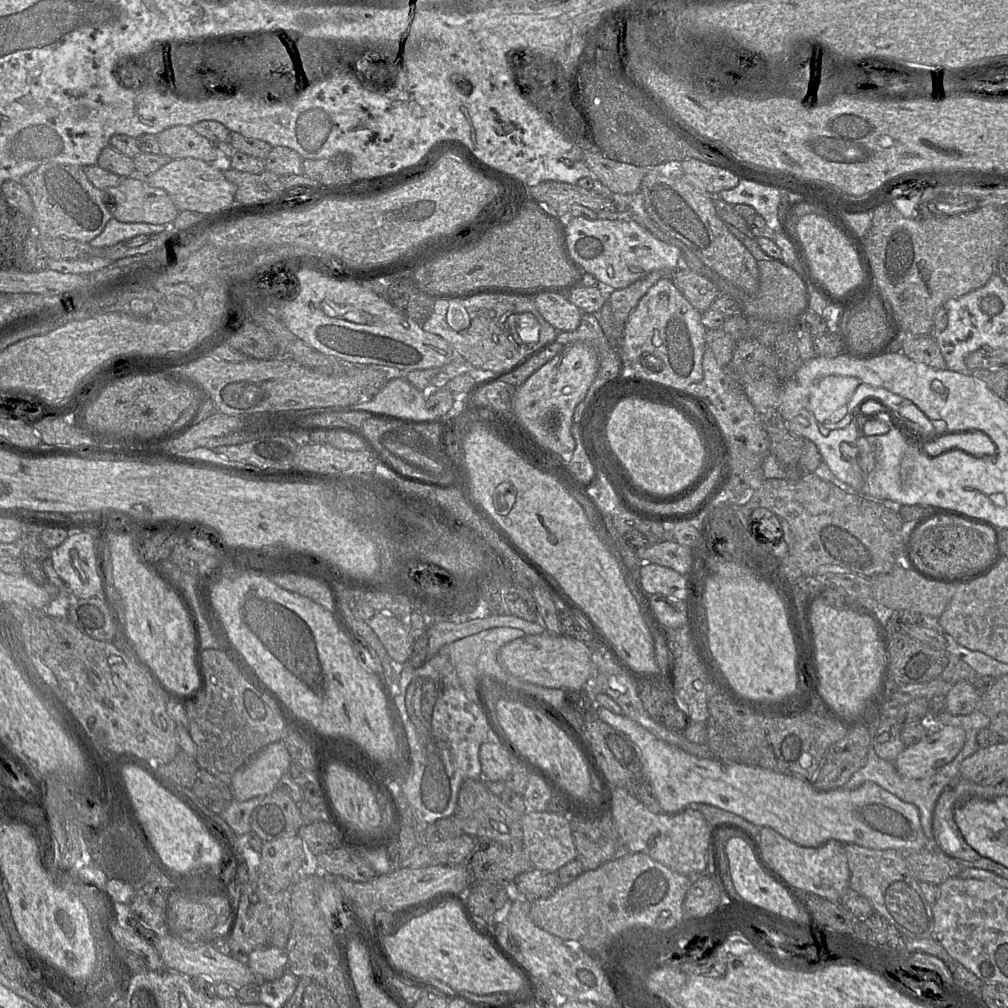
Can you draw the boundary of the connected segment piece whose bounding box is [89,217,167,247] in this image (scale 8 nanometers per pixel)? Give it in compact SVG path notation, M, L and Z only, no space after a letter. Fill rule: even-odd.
M112 217L103 231L89 243L95 247L112 246L137 235L159 233L166 229L167 224L127 223Z

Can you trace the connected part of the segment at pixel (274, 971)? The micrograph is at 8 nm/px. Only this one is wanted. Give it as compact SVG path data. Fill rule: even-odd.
M270 946L252 951L247 965L262 981L274 981L286 971L288 961L285 949Z

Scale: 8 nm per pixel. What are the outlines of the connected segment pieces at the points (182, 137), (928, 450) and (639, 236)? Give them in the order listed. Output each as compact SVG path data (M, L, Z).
M176 125L156 134L162 154L170 159L192 157L219 167L223 172L230 167L230 159L206 137L199 135L192 126Z
M967 431L959 433L945 433L939 438L920 449L928 457L938 452L959 449L974 457L990 457L996 454L996 445L991 438L980 431Z
M633 217L627 219L587 220L570 218L567 246L574 260L585 272L594 275L604 286L623 289L655 270L675 271L684 266L681 251L653 236Z

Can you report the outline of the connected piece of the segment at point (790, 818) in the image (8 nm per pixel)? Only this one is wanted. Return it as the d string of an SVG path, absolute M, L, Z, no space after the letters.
M594 705L599 719L626 734L640 749L644 758L644 777L652 787L662 812L676 814L690 806L708 804L734 813L758 827L770 827L783 837L804 847L819 847L829 840L856 844L871 849L894 849L916 852L927 848L927 838L920 822L918 808L904 802L874 782L865 782L855 790L838 788L818 791L804 778L777 773L759 766L738 762L723 762L718 758L698 758L670 745L623 714L617 715L600 705Z

